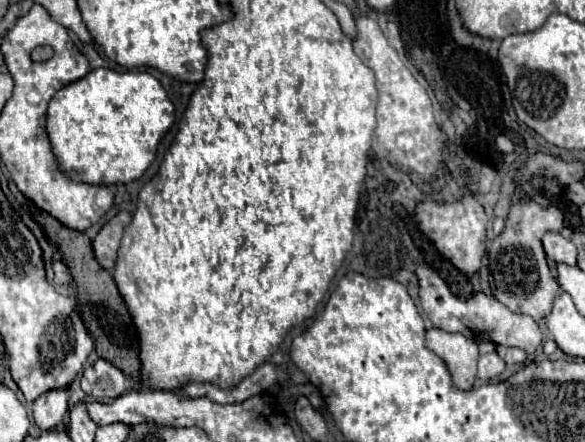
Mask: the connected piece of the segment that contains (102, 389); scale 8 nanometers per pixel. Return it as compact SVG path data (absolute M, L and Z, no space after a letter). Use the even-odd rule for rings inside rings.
M102 358L84 368L80 386L88 396L96 398L116 398L128 390L124 374Z

